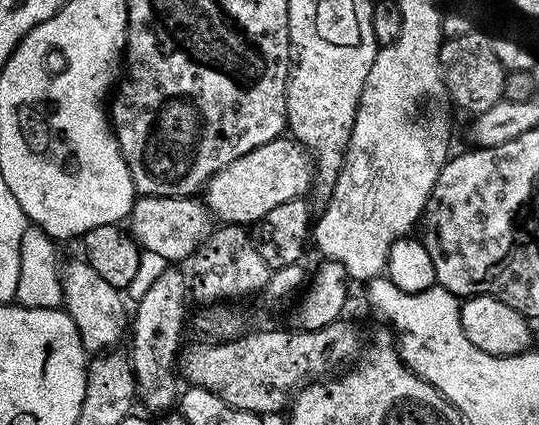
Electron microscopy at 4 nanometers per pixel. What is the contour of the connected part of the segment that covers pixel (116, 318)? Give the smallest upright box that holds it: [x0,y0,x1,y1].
[62,261,129,353]

